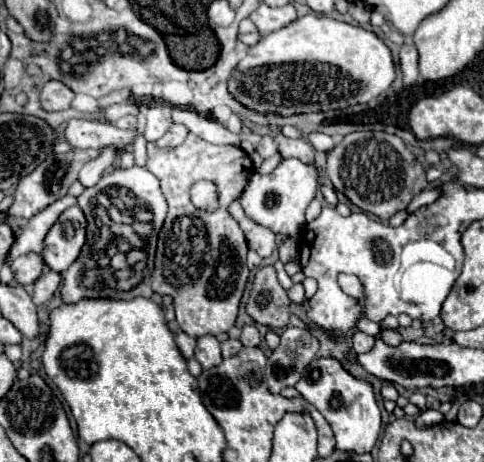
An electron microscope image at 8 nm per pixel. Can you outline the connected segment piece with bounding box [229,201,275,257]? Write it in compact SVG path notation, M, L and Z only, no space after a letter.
M233 201L229 205L229 211L241 223L249 249L255 249L261 257L269 257L275 249L275 233L269 227L263 227L263 225L255 223L253 219L249 219L241 207L241 201Z

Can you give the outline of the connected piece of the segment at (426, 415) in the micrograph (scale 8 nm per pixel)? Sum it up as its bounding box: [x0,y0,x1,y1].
[415,409,445,427]

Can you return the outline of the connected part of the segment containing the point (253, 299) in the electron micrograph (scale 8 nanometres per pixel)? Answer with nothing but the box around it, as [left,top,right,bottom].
[247,267,289,329]

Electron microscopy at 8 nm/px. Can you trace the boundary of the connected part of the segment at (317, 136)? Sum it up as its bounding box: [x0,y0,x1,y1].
[307,133,333,151]

